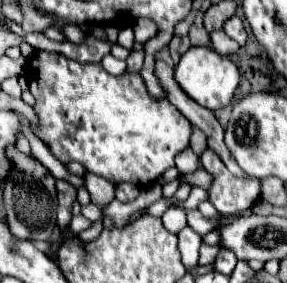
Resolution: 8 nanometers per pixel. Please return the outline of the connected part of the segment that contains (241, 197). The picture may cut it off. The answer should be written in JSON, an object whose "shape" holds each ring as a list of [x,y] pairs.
{"shape":[[[207,148],[201,154],[201,168],[213,176],[207,194],[209,194],[209,202],[217,208],[217,212],[225,216],[237,214],[249,210],[257,202],[257,192],[247,182],[259,182],[259,180],[251,176],[243,176],[243,178],[233,176],[211,148]]]}

